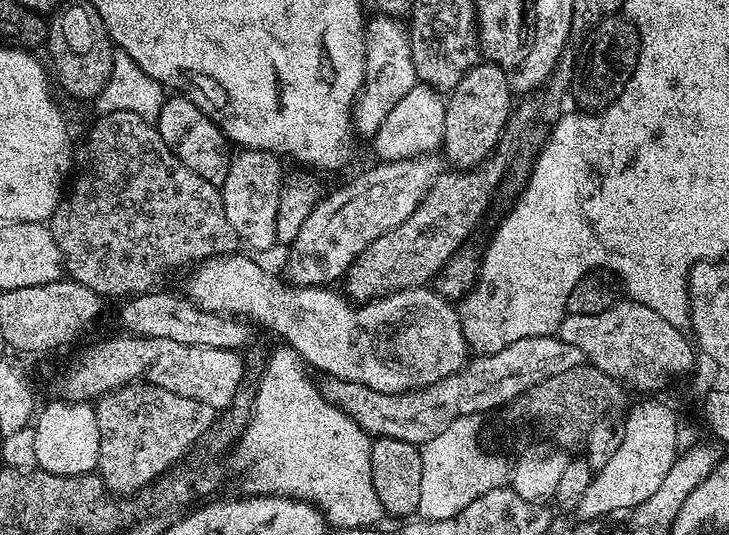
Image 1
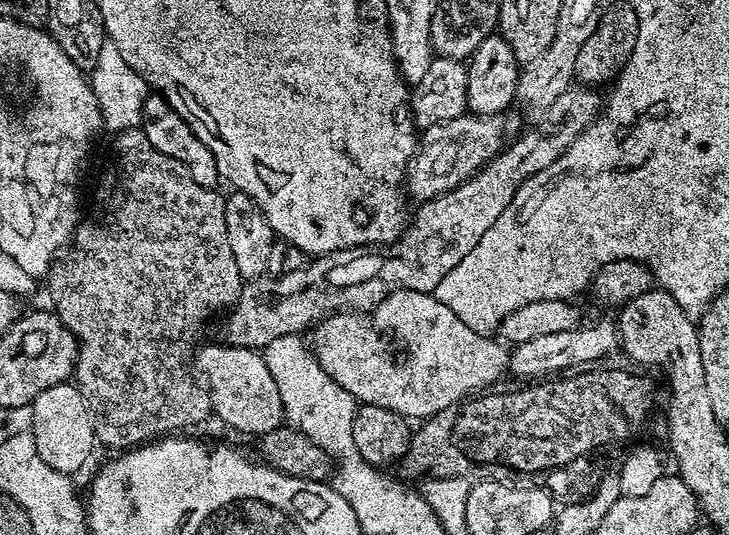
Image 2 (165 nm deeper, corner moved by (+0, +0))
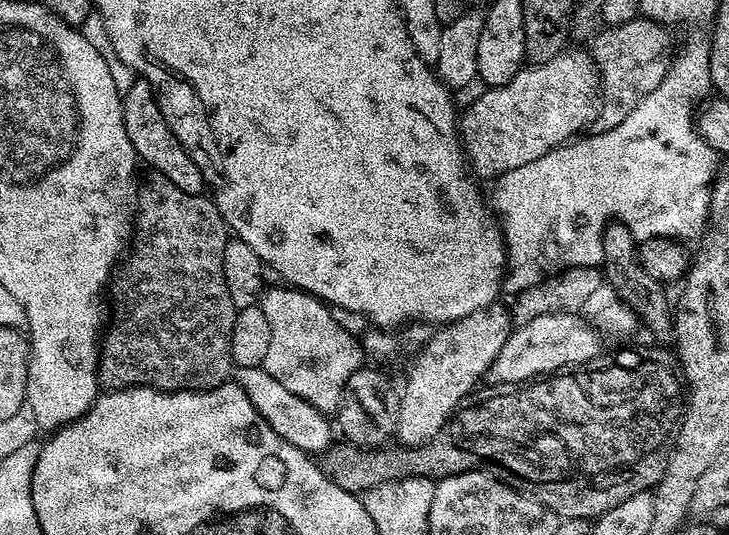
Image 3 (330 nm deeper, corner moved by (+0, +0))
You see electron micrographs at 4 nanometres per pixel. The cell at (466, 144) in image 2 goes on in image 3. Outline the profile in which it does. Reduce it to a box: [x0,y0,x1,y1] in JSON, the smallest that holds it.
[458,50,600,178]

